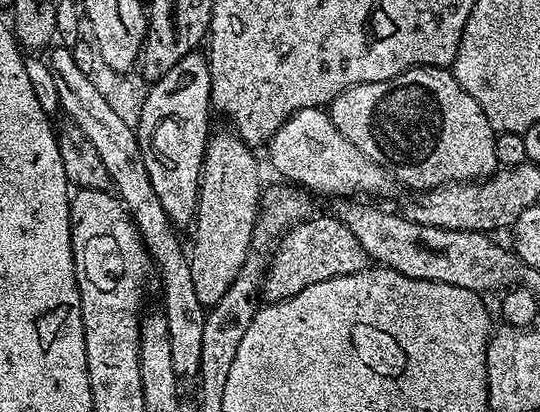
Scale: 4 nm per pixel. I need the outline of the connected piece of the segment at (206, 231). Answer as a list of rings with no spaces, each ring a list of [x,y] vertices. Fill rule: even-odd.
[[[225,128],[220,133],[212,132],[207,139],[207,154],[203,156],[203,175],[199,179],[199,208],[195,210],[195,238],[189,241],[189,260],[193,287],[197,290],[197,299],[204,307],[216,303],[233,287],[233,279],[241,271],[247,254],[251,252],[253,227],[259,218],[261,204],[261,184],[259,185],[259,165],[255,162],[252,146],[246,145],[238,133]]]

